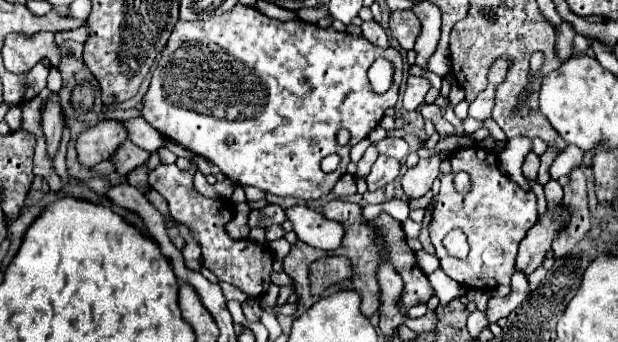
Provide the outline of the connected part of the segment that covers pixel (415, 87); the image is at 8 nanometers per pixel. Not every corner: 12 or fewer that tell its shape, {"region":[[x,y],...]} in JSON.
{"region":[[409,76],[403,94],[405,110],[417,110],[431,84],[423,76]]}

